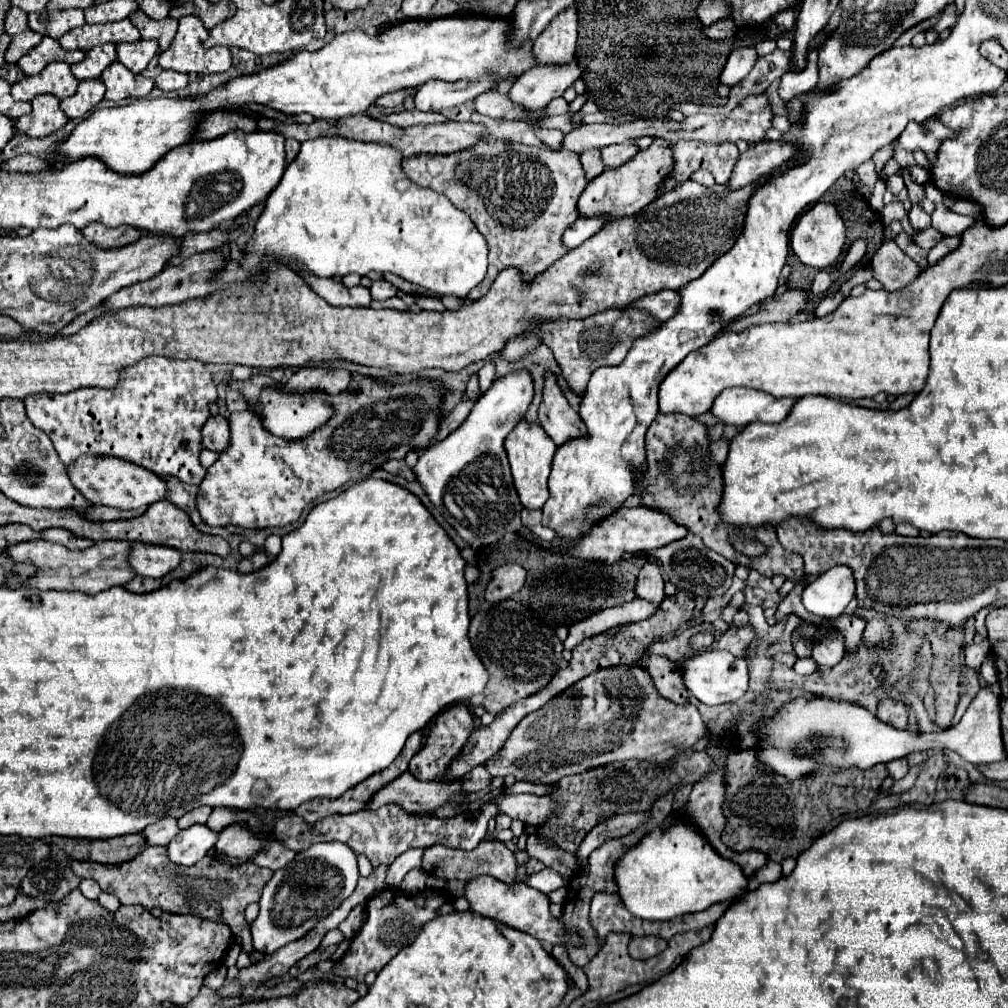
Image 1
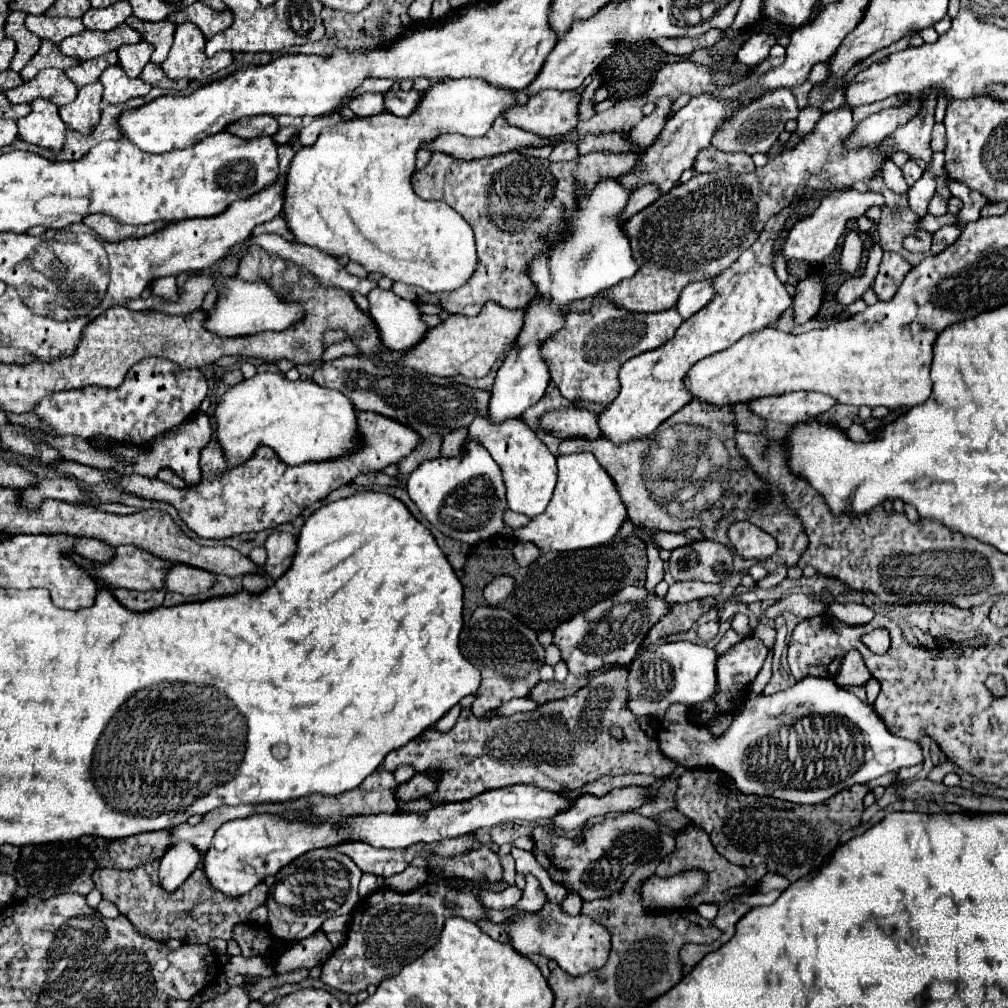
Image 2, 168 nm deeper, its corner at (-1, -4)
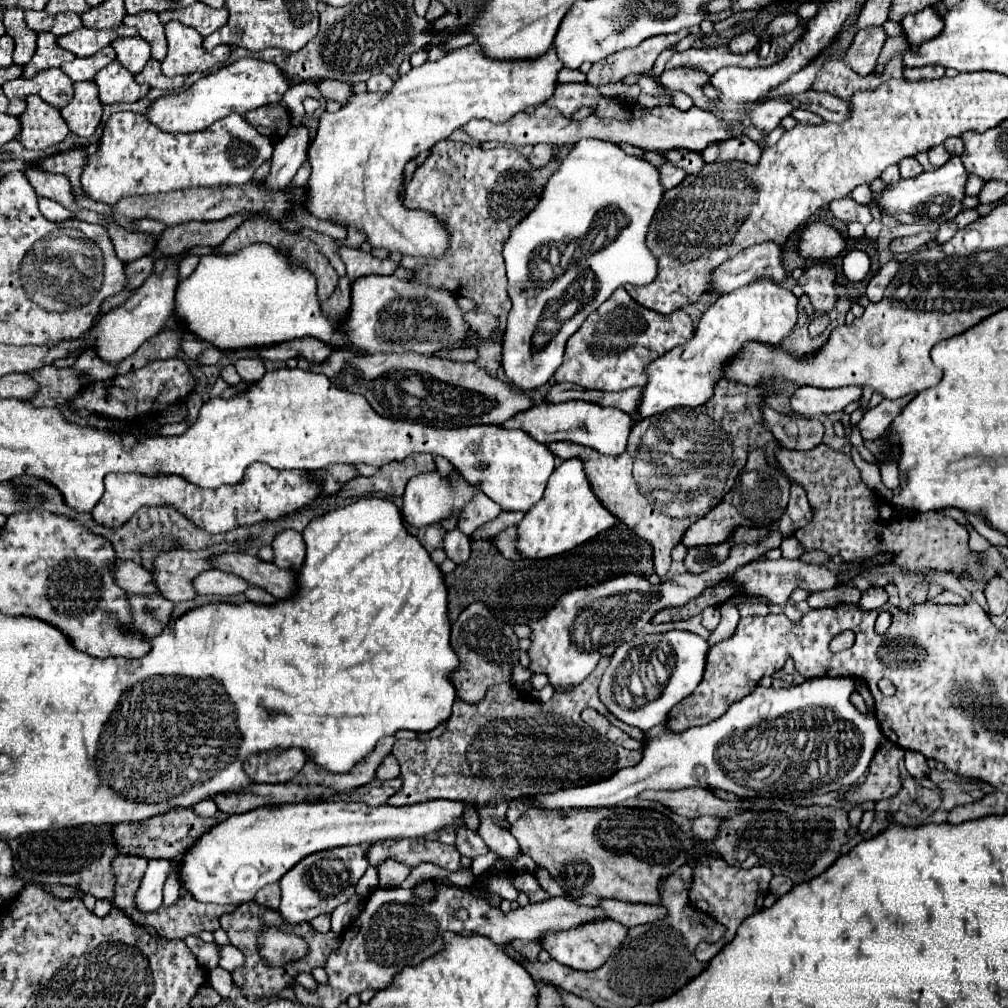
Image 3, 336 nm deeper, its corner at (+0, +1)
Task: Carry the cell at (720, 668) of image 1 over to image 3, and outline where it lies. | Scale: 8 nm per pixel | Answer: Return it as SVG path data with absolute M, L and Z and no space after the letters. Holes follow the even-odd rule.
M670 630L662 634L650 634L642 636L642 640L634 638L622 646L616 648L616 652L610 656L610 664L606 672L602 674L598 694L600 702L608 708L610 714L614 714L620 722L640 728L642 732L648 732L650 728L664 724L668 712L672 706L676 706L680 700L690 696L696 686L702 680L704 674L704 664L706 664L706 652L708 652L708 642L702 640L700 636L692 632L682 632L682 630Z

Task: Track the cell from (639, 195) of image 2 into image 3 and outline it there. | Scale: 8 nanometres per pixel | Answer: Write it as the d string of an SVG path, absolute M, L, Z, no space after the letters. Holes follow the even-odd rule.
M662 164L660 170L662 170L662 186L664 186L664 190L670 190L670 188L678 186L688 176L686 172L682 172L682 168L674 168L672 164Z

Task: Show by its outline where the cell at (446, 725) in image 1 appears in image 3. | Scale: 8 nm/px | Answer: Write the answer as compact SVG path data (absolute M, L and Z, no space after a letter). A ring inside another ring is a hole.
M390 754L390 756L386 756L386 760L378 766L376 778L378 778L378 780L390 780L390 778L398 778L398 776L400 776L400 766L398 766L396 758Z

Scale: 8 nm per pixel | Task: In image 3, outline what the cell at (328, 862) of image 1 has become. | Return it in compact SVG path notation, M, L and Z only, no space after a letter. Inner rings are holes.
M356 844L346 848L330 848L324 852L316 852L300 860L286 876L280 880L282 902L280 912L290 924L310 922L320 914L330 914L336 906L348 902L354 894L358 880L364 876L366 868L370 866L366 860L366 848L372 844Z

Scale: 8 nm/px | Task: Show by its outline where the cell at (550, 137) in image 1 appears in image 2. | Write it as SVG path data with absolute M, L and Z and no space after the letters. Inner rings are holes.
M543 91L531 97L525 105L511 105L501 113L509 125L539 137L567 135L579 121L577 115L579 93L575 91Z

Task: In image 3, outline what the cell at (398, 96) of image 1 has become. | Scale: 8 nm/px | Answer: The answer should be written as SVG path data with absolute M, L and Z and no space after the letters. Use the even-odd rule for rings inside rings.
M320 80L316 82L316 88L326 100L336 100L340 104L346 104L346 100L352 96L352 84L338 82L338 80Z

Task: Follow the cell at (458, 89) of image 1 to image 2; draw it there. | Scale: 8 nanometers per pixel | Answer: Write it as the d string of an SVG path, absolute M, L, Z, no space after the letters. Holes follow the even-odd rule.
M387 91L383 93L385 95L385 107L397 115L397 117L409 117L417 105L419 105L419 99L423 97L423 93L419 91Z

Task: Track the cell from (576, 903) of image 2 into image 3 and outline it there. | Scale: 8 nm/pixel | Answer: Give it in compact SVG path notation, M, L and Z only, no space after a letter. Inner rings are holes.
M603 899L598 907L608 914L608 918L612 918L628 928L648 924L648 922L654 922L654 920L666 916L666 908L662 908L662 906L628 904L628 902L618 902L618 900Z

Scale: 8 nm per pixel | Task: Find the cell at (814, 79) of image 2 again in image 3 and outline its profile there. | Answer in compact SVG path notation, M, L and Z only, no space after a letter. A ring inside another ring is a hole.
M872 26L872 28L860 30L860 34L854 36L854 42L848 48L848 58L846 60L848 60L852 70L860 76L866 76L866 74L874 72L878 54L880 54L886 38L888 36L886 36L882 26Z

